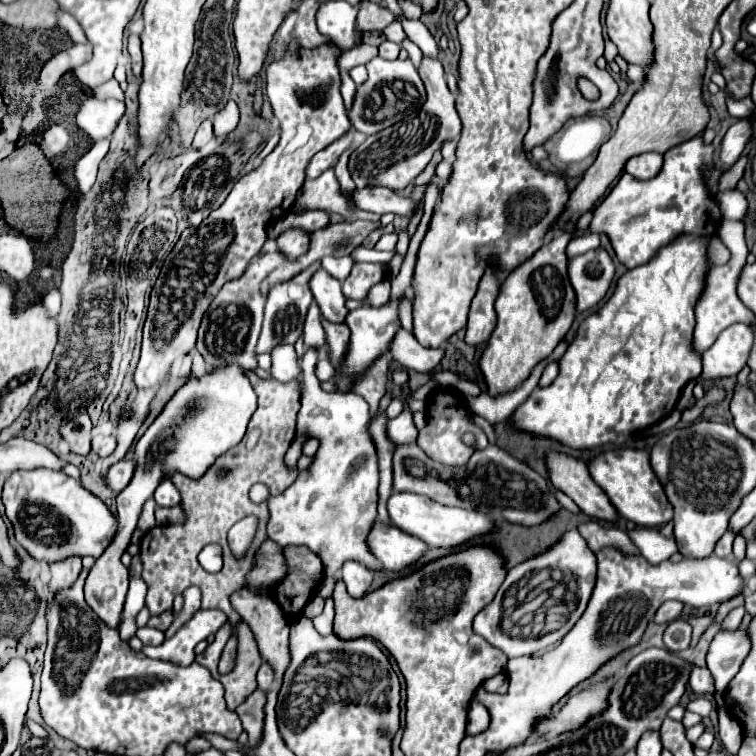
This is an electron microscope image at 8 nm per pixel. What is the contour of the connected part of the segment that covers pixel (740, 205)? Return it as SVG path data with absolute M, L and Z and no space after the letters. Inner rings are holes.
M732 189L732 191L726 191L726 193L718 193L716 199L720 203L724 219L744 219L746 217L748 201L738 189Z

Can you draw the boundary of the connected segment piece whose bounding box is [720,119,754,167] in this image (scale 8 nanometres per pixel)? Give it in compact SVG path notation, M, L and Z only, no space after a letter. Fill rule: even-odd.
M750 119L736 121L736 123L728 129L728 133L726 133L724 141L722 141L722 151L720 151L720 159L722 159L728 167L732 167L732 165L738 161L738 157L740 157L740 153L744 151L746 143L752 139L752 133L754 133L754 127L752 127Z

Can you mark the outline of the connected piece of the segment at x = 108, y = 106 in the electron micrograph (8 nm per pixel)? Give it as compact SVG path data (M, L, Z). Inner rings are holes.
M88 97L76 115L78 127L90 137L90 139L102 139L108 137L114 131L116 121L124 115L124 103L118 99L96 99Z

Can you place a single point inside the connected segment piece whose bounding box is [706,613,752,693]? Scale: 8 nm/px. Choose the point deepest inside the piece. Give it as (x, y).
(728, 649)

